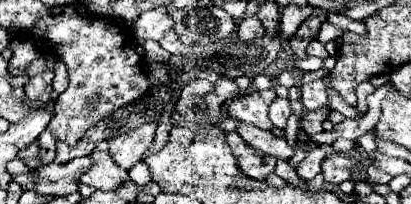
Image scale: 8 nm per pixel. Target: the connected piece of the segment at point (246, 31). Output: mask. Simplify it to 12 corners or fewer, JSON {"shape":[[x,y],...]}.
{"shape":[[257,16],[243,18],[237,34],[243,42],[265,36]]}

